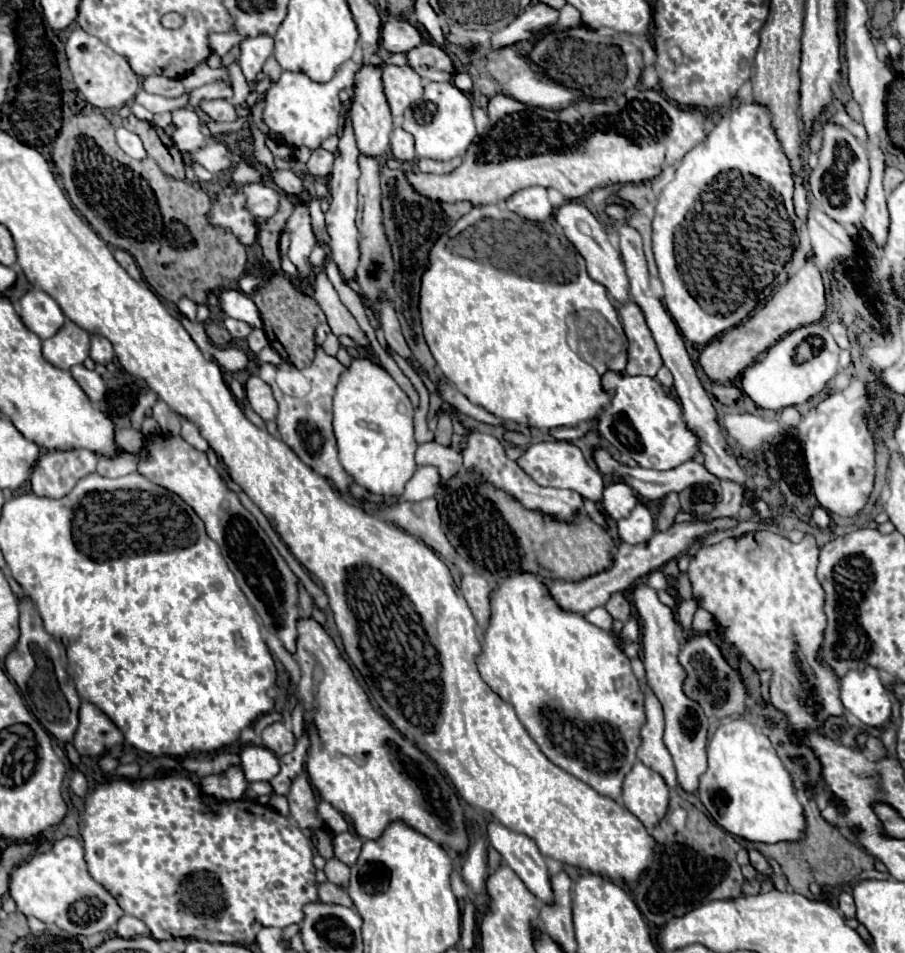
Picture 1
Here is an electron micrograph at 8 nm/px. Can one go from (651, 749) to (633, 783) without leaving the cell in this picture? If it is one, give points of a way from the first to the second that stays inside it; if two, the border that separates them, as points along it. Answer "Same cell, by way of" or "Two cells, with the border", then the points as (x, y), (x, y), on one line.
Two cells, with the border (637, 760), (640, 760), (652, 771), (659, 773), (672, 793)

